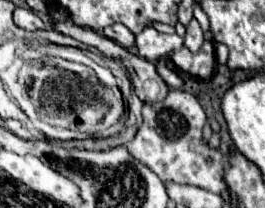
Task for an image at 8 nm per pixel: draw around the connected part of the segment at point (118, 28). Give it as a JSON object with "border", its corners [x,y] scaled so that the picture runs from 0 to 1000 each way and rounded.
{"border":[[[468,115],[408,125],[408,135],[392,144],[392,163],[400,163],[415,192],[445,202],[453,221],[468,221],[468,231],[506,231],[506,163],[498,163]]]}

